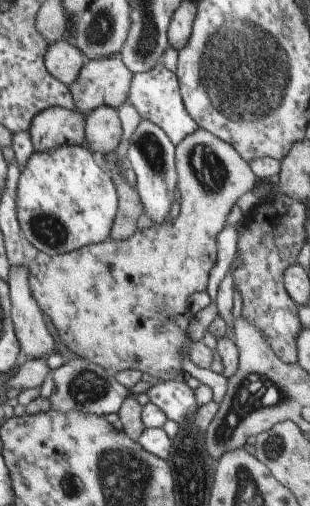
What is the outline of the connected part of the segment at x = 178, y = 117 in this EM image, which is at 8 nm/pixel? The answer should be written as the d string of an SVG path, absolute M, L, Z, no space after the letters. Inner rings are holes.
M161 61L157 62L157 65L150 67L149 71L132 74L127 89L126 102L135 107L137 115L141 119L151 121L153 125L157 125L173 145L177 145L185 135L189 135L193 129L197 128L197 124L185 111L179 95L175 72L167 71Z

